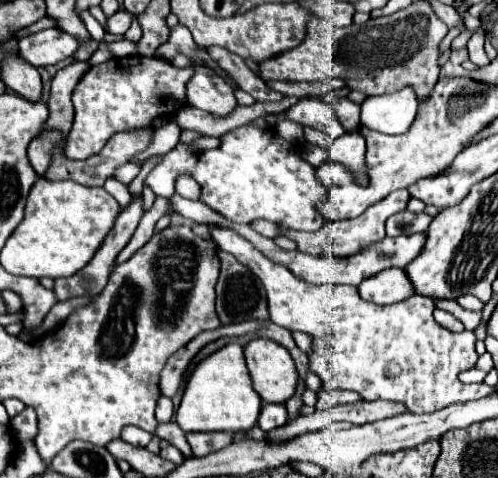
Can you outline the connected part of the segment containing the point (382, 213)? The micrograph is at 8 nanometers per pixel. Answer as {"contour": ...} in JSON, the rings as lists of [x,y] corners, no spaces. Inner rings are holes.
{"contour":[[[397,190],[397,192],[391,192],[387,198],[379,200],[375,206],[369,206],[361,216],[357,218],[349,218],[349,220],[339,220],[339,222],[325,222],[317,232],[297,232],[297,230],[287,230],[281,226],[281,232],[283,236],[291,238],[297,242],[297,248],[301,252],[307,252],[307,254],[335,254],[335,256],[353,256],[357,252],[361,252],[363,248],[367,248],[369,244],[375,244],[379,240],[385,238],[385,220],[397,212],[403,212],[407,208],[407,202],[409,202],[409,192],[407,190]]]}

